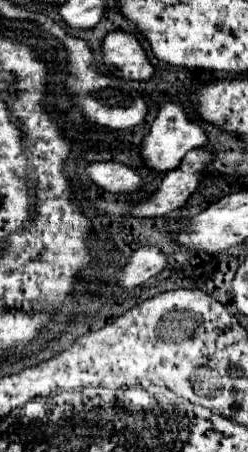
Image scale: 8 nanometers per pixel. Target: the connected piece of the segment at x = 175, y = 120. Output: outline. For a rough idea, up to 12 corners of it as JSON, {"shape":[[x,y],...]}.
{"shape":[[167,100],[143,140],[141,156],[157,172],[179,166],[207,132]]}

